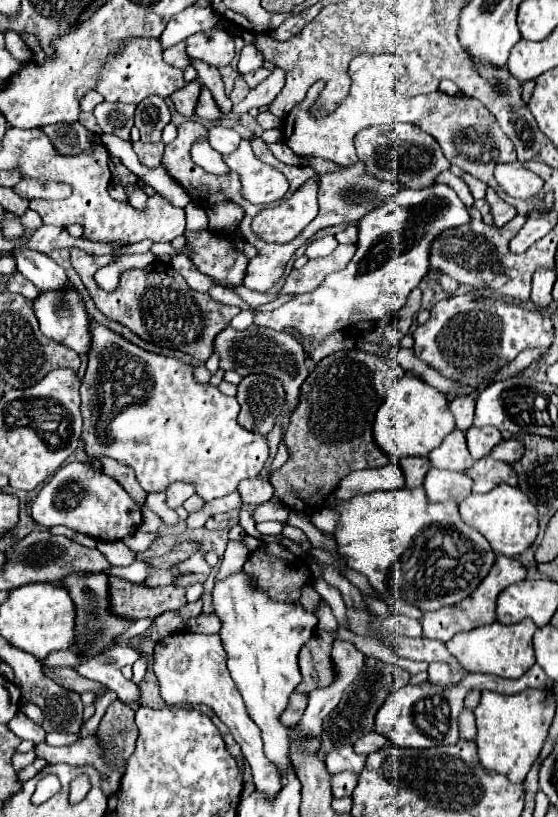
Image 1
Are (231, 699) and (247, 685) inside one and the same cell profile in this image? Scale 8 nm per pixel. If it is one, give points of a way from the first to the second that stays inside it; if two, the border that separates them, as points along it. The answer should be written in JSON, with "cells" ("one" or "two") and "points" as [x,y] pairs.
{"cells":"two","points":[[219,634],[226,652],[228,671],[238,691],[242,694],[247,712],[261,729],[266,757],[277,765]]}

